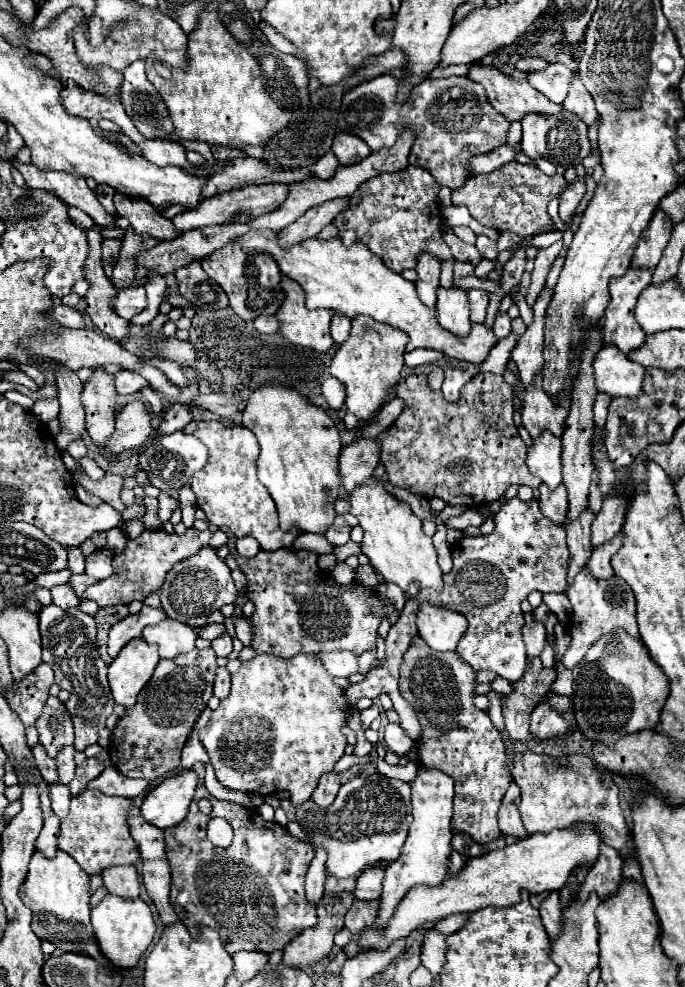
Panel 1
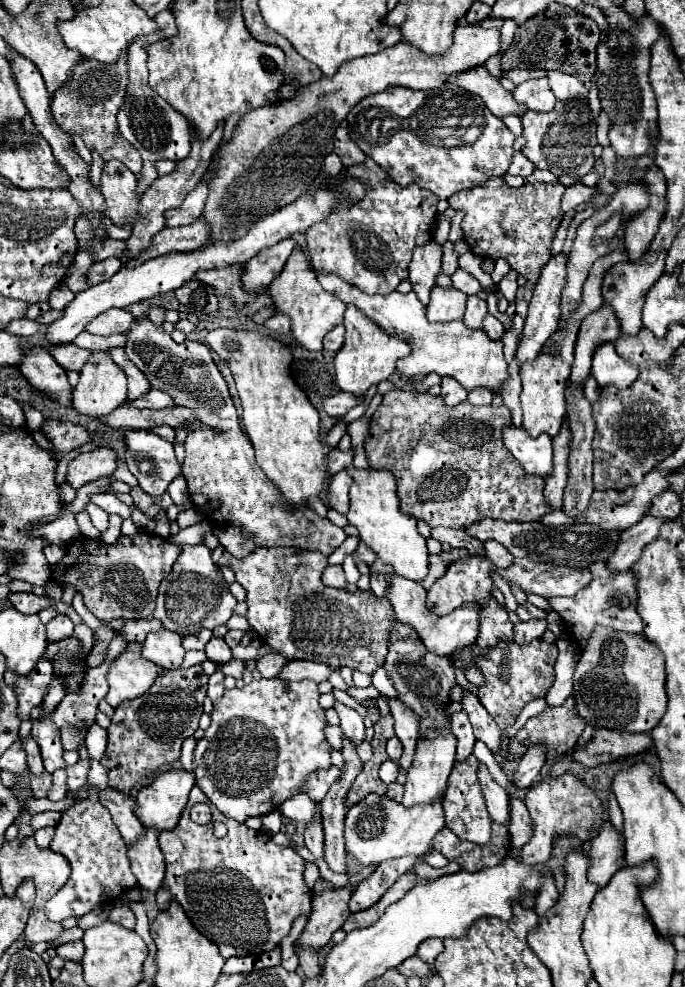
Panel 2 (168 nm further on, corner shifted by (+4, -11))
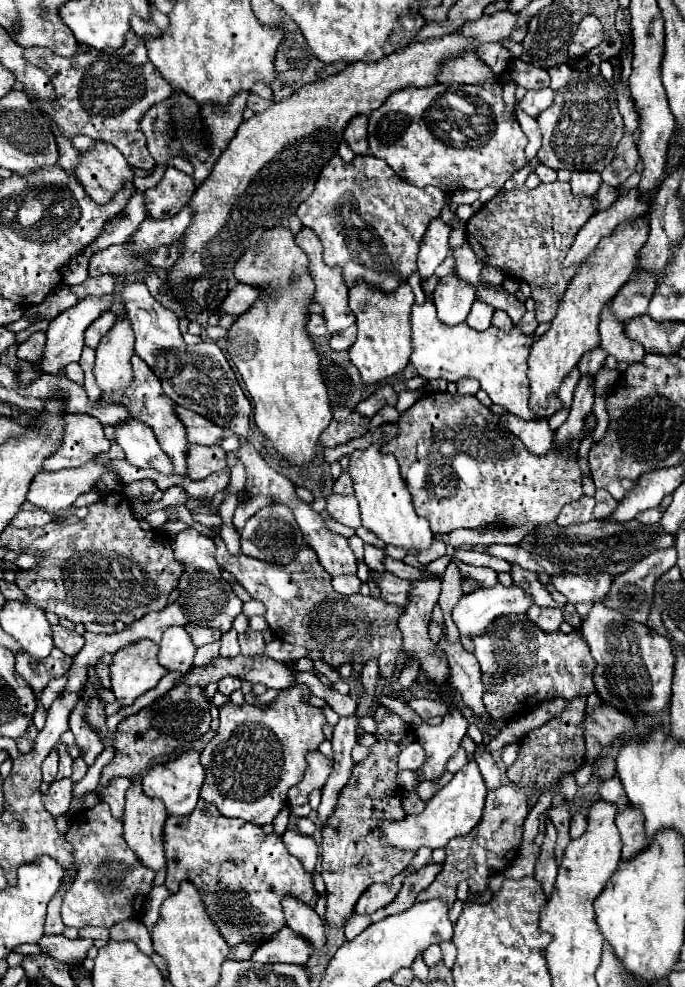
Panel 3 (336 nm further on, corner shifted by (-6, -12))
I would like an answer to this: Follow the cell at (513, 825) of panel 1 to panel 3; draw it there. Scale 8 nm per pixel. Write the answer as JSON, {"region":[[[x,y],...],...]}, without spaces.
{"region":[[[477,752],[475,762],[479,764],[479,770],[481,770],[481,776],[483,776],[487,788],[489,790],[499,788],[501,786],[501,772],[499,772],[493,756],[489,752]]]}

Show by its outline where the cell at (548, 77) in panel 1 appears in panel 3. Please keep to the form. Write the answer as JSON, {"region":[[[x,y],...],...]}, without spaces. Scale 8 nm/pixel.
{"region":[[[553,88],[527,90],[527,94],[523,96],[523,100],[519,104],[529,116],[539,116],[539,112],[543,112],[545,108],[551,106],[553,98],[555,98],[555,90]]]}

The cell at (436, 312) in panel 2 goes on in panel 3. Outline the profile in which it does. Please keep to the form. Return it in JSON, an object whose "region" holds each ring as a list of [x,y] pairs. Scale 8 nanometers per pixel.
{"region":[[[455,274],[441,278],[433,292],[433,302],[437,306],[437,316],[447,326],[457,326],[465,322],[469,310],[475,302],[475,288]]]}

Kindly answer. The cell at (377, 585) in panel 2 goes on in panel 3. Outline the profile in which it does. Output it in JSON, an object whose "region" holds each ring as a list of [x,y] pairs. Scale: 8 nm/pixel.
{"region":[[[365,544],[365,556],[363,556],[363,560],[365,560],[365,564],[367,564],[371,570],[377,570],[377,572],[381,572],[381,574],[385,572],[385,568],[383,568],[383,556],[385,556],[385,552],[383,552],[381,548]]]}

